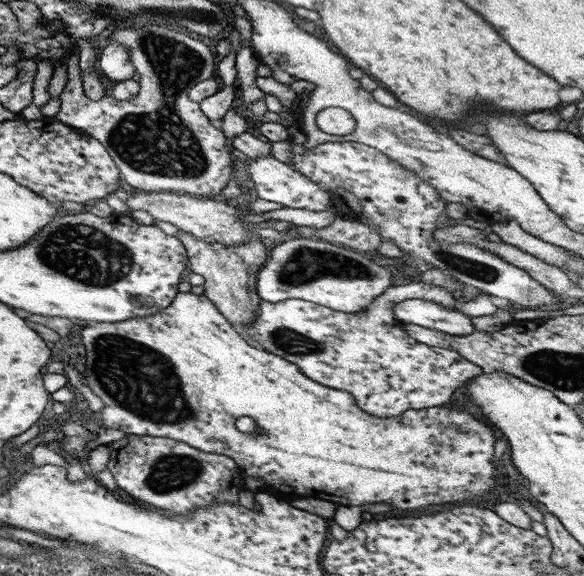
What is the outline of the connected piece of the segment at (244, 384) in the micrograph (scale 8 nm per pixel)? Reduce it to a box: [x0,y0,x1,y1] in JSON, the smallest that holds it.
[80,292,498,509]

